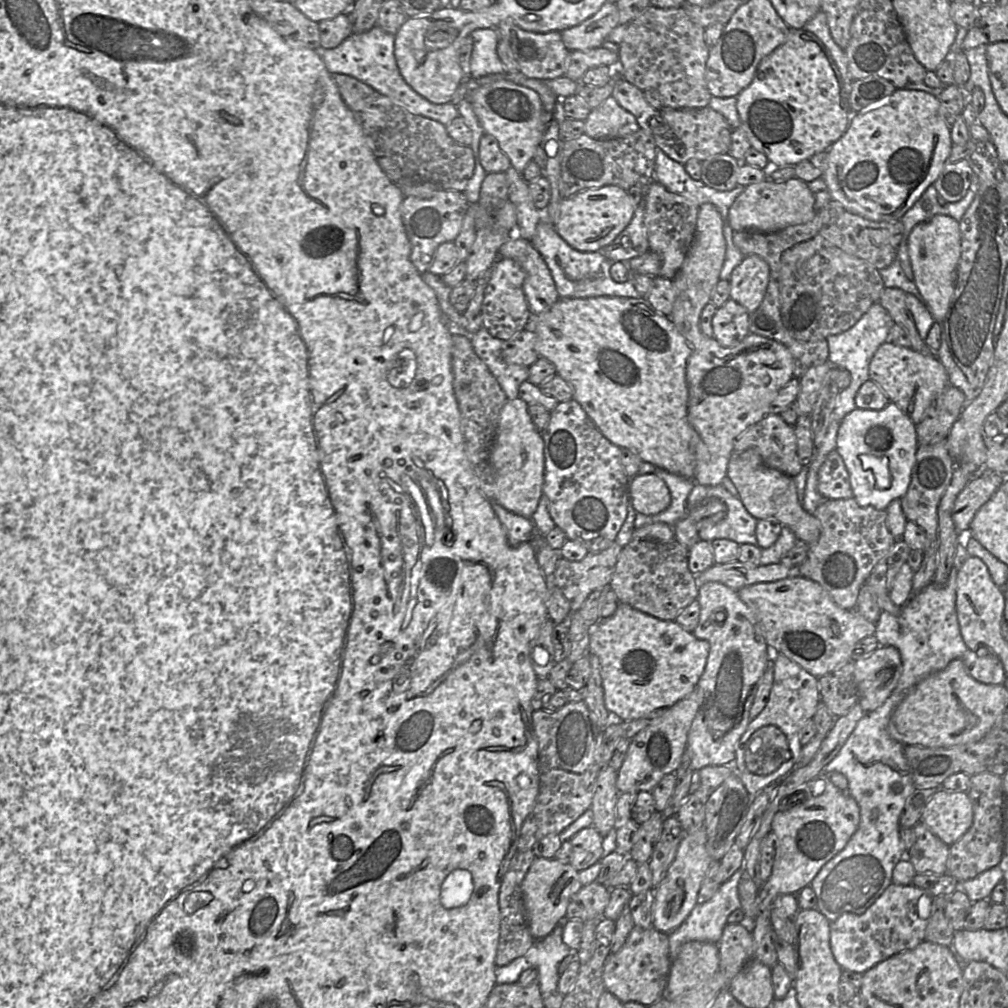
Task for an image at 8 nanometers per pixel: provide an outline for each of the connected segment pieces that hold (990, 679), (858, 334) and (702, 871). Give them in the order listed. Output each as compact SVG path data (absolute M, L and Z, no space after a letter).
M987 647L968 649L961 660L968 674L981 683L1003 685L1007 678L1001 660Z
M879 303L873 304L862 317L848 330L830 335L826 338L828 344L828 363L837 368L843 368L850 373L851 381L848 387L841 390L836 398L834 409L830 415L824 438L819 446L816 446L808 464L808 476L802 500L802 507L810 514L814 514L816 509L825 499L818 491L818 472L827 454L836 448L836 437L838 428L844 417L856 408L855 397L860 386L869 379L869 365L876 350L881 344L889 340L890 329L894 324L888 312Z
M705 827L686 834L681 841L675 859L655 890L652 926L656 930L663 933L672 932L683 923L696 906L701 884L708 868L713 862L706 849L706 841Z

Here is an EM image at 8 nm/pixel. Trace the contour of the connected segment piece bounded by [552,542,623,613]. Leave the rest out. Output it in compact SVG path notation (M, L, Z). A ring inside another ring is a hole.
M616 542L599 552L590 552L579 562L560 557L552 585L561 589L571 613L578 612L595 590L610 588L616 564L623 548Z

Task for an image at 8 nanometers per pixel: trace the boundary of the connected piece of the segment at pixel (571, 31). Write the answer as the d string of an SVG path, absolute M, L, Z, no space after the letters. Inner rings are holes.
M607 1L594 15L561 31L560 35L569 51L586 51L602 46L609 33L618 25L617 6Z

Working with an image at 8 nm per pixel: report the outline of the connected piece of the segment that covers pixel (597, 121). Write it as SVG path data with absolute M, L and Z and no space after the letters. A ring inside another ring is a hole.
M613 96L592 109L584 123L584 133L598 140L625 137L640 129L635 116L622 108Z

